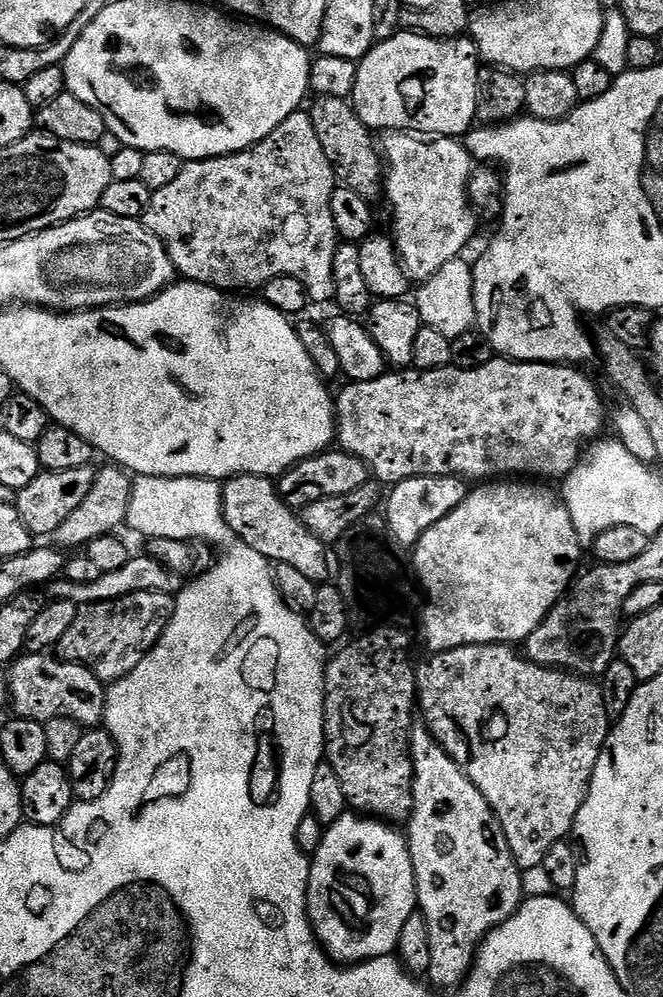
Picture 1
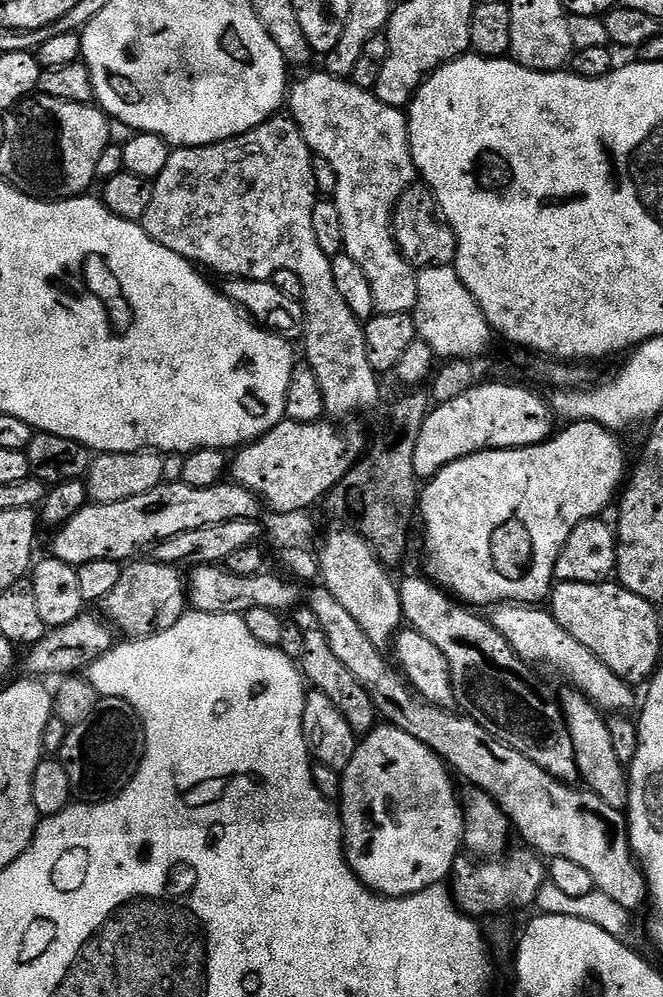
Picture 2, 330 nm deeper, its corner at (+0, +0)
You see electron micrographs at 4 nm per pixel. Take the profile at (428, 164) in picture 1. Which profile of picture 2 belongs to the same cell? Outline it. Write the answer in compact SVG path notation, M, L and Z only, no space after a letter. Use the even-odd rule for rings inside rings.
M326 70L319 71L302 77L297 84L295 81L289 87L287 111L313 153L326 158L326 162L334 166L334 174L338 178L334 203L338 206L338 218L342 218L344 252L354 258L358 266L362 266L362 274L366 274L366 279L370 281L370 290L374 290L377 313L411 313L418 298L418 272L404 259L396 245L396 238L392 235L392 215L396 212L396 204L404 191L418 180L416 163L410 150L408 117L401 109L383 104L371 91L360 89L351 79L331 76Z

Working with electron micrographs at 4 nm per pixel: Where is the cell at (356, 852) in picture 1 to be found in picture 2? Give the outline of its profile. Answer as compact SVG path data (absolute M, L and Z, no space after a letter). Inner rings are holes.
M377 726L357 743L354 758L342 773L338 811L344 827L344 858L369 892L385 898L413 896L449 879L464 838L464 809L452 780L448 765L406 730Z

